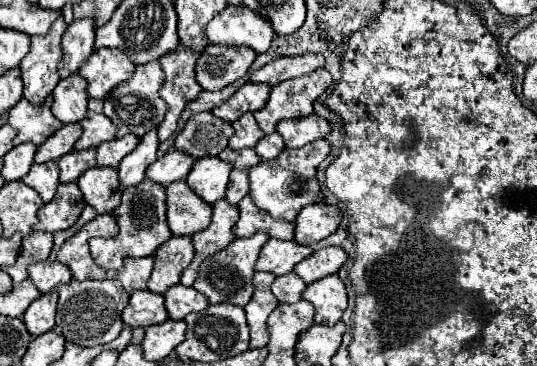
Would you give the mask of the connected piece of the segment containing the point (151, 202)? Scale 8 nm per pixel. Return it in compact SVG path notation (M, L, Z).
M142 180L136 186L130 186L122 192L120 206L112 212L118 220L120 232L116 238L91 238L88 242L92 260L106 271L119 272L123 267L123 259L127 256L152 256L158 246L162 246L170 234L166 224L166 204L164 204L164 186Z

